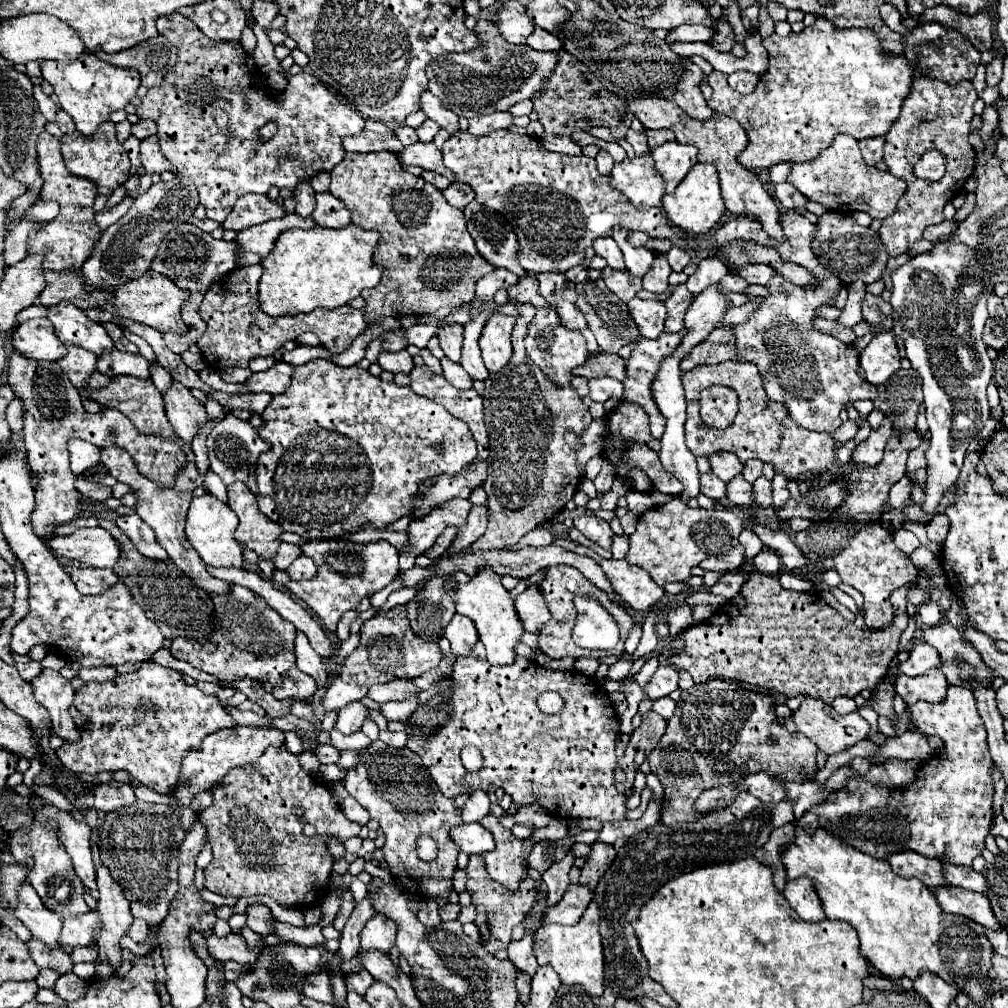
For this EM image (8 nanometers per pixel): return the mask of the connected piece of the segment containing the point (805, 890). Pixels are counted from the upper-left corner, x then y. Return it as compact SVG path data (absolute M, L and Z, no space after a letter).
M806 878L790 880L784 888L784 898L788 900L788 904L796 910L796 914L804 922L820 922L826 918L824 910L820 906L818 894L816 894L812 882L808 882Z

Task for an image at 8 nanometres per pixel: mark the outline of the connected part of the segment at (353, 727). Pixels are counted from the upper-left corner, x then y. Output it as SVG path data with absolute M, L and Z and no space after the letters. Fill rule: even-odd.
M352 702L348 704L348 708L342 708L336 720L336 728L342 734L354 734L360 730L362 722L366 718L366 706L360 702Z

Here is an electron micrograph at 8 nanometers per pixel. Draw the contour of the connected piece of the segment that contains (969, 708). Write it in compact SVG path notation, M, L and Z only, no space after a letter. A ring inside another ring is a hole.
M948 688L948 698L942 704L930 704L930 702L916 702L908 706L908 712L912 720L916 722L918 730L940 736L944 740L944 748L924 764L924 778L918 778L914 786L902 788L902 790L884 790L880 786L872 786L868 780L862 778L850 778L846 788L838 790L830 796L830 800L814 810L808 810L798 822L806 832L814 832L816 828L826 828L828 832L840 836L844 842L852 844L854 848L874 856L874 858L888 858L894 852L900 850L912 850L928 858L946 860L952 864L964 864L970 866L976 856L984 850L984 838L990 832L992 826L992 796L994 796L994 780L992 770L994 762L988 752L986 744L986 728L980 720L980 714L976 710L974 694L968 688Z

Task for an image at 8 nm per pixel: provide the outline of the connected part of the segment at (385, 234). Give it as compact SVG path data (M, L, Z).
M386 150L370 154L352 152L330 174L330 194L346 204L352 212L352 222L364 230L380 232L372 258L374 264L384 268L384 276L376 288L362 292L368 326L378 322L380 316L424 316L444 306L468 304L478 278L494 270L478 254L466 230L462 210L450 206L436 186L422 184L420 176L404 172L394 154Z

